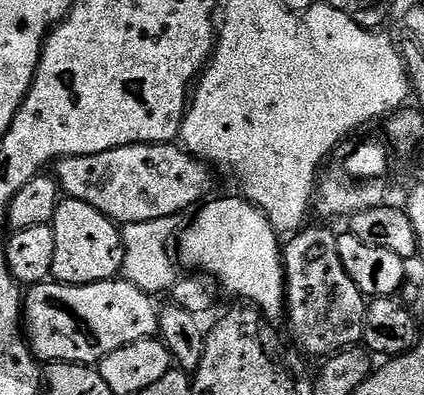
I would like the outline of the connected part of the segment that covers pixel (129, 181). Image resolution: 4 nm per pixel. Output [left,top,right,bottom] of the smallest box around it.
[53,143,216,225]

